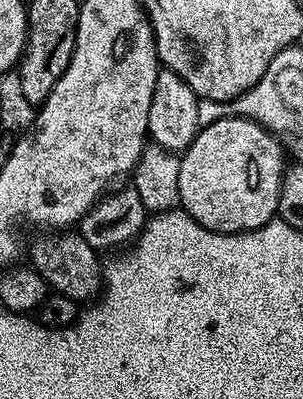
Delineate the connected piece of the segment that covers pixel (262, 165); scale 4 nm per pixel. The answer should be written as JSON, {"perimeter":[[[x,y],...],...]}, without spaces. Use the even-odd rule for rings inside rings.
{"perimeter":[[[224,118],[215,120],[215,124],[210,126],[202,126],[180,159],[179,206],[203,228],[216,234],[242,234],[274,221],[281,195],[281,177],[287,165],[287,151],[281,139],[263,129],[255,120]]]}

